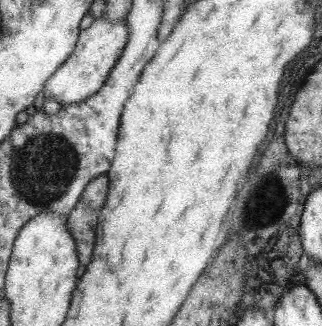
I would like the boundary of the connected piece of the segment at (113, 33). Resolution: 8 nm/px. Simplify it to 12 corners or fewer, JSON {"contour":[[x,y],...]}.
{"contour":[[100,16],[47,78],[60,106],[103,89],[128,40],[125,20]]}

